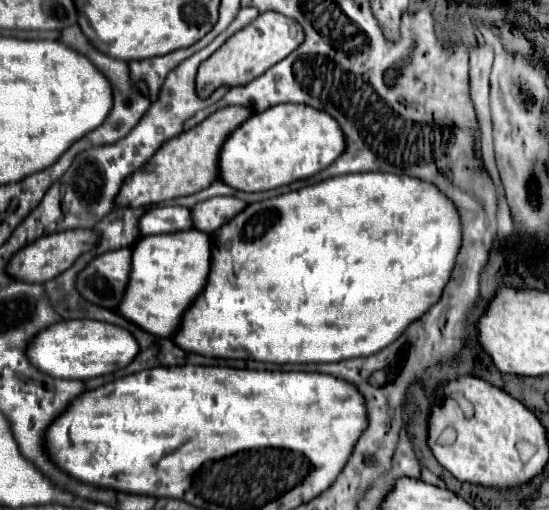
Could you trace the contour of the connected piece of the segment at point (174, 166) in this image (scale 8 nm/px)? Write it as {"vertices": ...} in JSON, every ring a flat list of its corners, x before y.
{"vertices":[[226,106,222,110,216,110,210,114,202,124,194,126,188,132,182,132,180,136,168,140,154,156,152,160,124,182,116,202,120,206,146,206,146,204,160,204,166,200,174,200,180,196,196,194,204,188,208,188,218,178,218,158,220,150,226,142,226,138,244,122,252,110,242,106]]}

